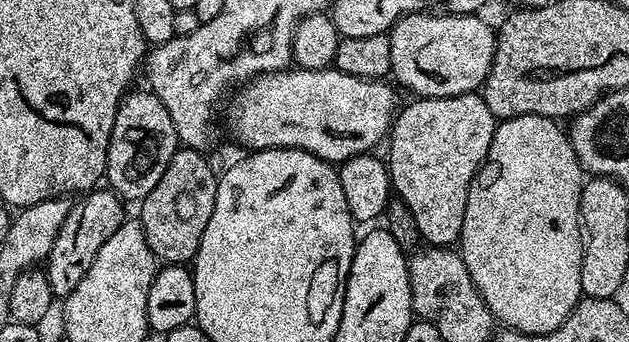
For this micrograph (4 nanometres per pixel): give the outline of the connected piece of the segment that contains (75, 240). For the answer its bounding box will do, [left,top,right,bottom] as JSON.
[43,189,126,297]

